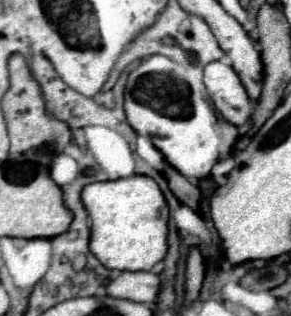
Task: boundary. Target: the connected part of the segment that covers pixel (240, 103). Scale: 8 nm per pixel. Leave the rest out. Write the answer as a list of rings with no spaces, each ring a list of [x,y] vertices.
[[[212,61],[204,67],[204,85],[220,115],[236,127],[250,123],[252,103],[250,97],[234,73],[234,69],[222,61]]]

